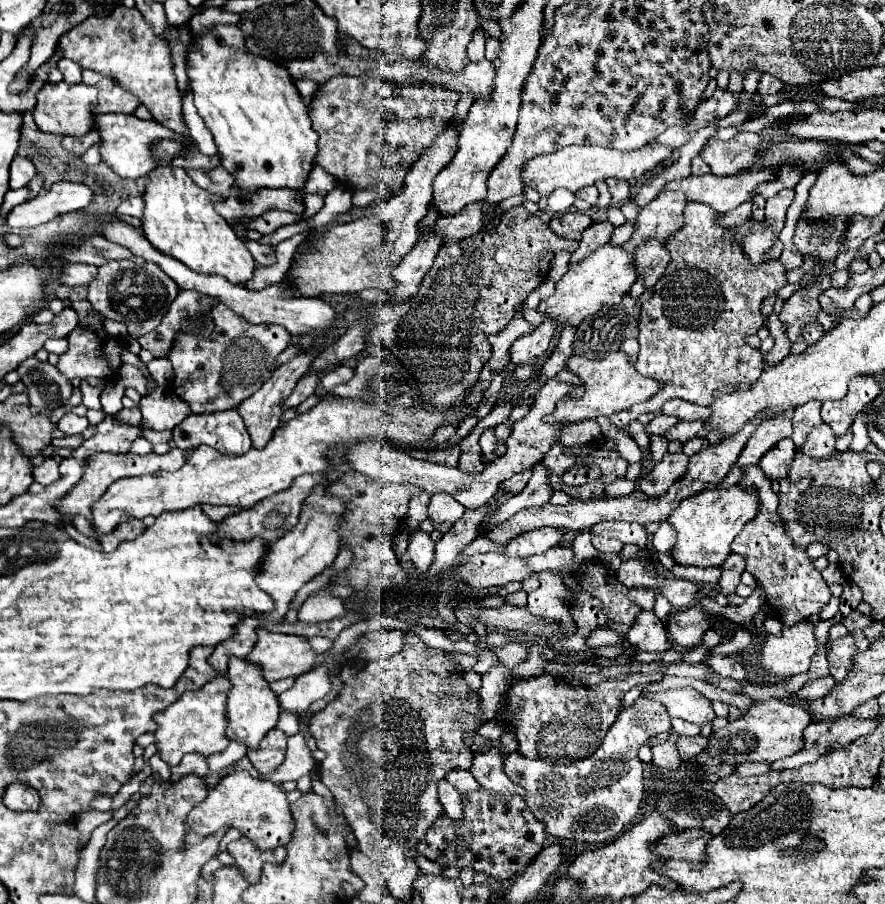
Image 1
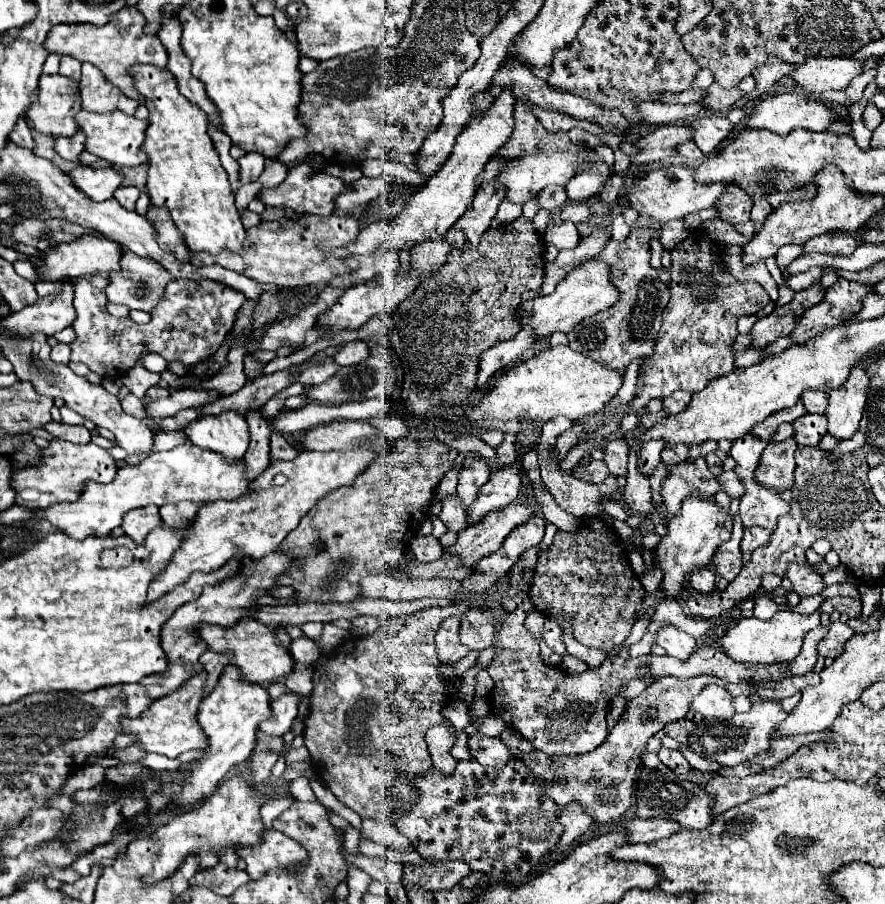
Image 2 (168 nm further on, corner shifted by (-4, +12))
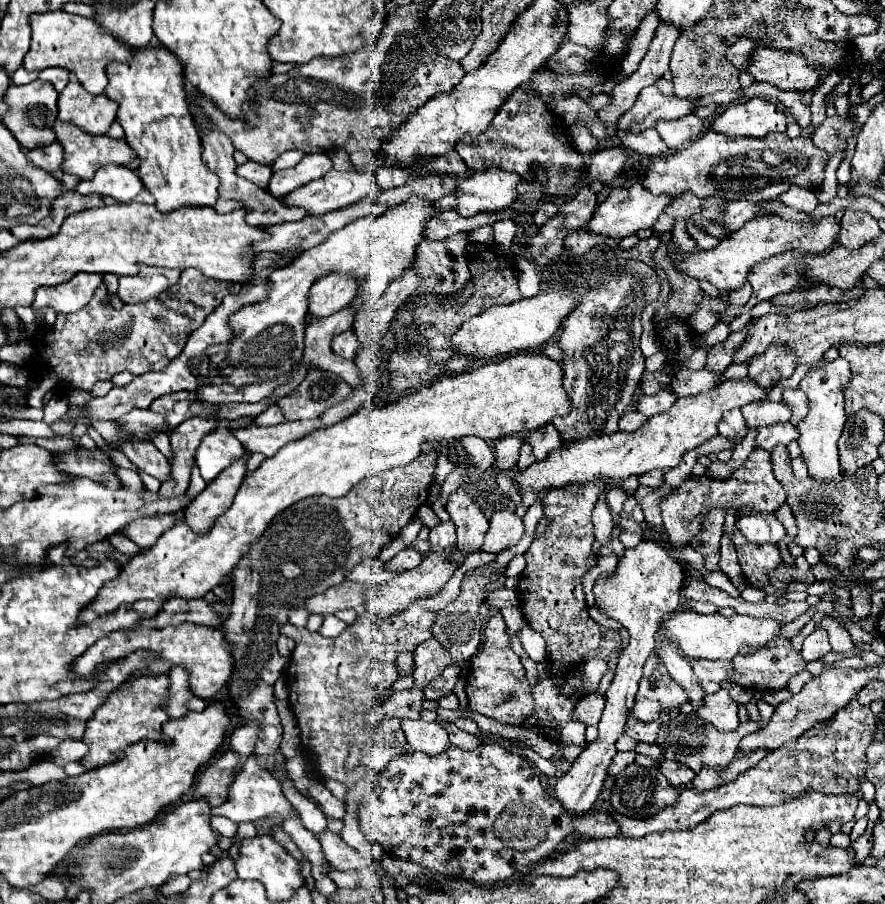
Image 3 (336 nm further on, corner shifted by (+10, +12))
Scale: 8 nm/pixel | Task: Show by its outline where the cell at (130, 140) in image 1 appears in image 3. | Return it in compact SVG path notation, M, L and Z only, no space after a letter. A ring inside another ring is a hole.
M56 120L52 124L52 130L56 132L56 142L62 144L62 148L64 148L64 162L62 162L60 170L76 176L78 180L90 180L92 174L108 162L124 166L136 158L136 154L132 152L132 148L124 140L112 140L108 136L90 136L90 134L82 132L78 126L62 122L62 120Z

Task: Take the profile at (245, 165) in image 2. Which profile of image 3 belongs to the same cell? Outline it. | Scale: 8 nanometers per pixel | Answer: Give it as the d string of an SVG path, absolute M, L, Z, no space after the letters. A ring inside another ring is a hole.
M246 162L242 166L236 168L238 176L254 182L258 188L268 188L268 182L272 178L272 166L264 166L264 164L258 164L258 162Z

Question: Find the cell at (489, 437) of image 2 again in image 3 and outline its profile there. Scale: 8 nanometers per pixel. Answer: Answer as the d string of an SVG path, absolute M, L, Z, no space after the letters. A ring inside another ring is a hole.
M466 436L462 440L462 444L464 444L466 454L472 460L472 466L476 466L478 470L488 470L494 464L494 454L492 454L490 446L484 440L480 440L478 436Z

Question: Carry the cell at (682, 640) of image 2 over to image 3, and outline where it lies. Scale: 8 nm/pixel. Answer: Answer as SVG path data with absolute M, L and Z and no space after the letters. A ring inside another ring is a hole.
M662 642L662 648L658 650L658 658L666 666L672 680L676 680L688 692L688 702L694 706L694 710L702 708L706 692L700 688L700 684L698 684L698 680L696 680L696 676L692 672L690 662L680 654L676 644Z

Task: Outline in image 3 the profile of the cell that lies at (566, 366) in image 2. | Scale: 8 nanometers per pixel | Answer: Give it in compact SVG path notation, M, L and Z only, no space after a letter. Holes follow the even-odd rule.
M516 354L498 364L488 362L464 374L446 376L382 408L364 406L334 426L286 444L276 456L266 458L256 472L246 476L234 496L234 504L216 520L210 534L198 536L186 522L176 522L152 548L120 566L120 576L112 584L104 584L96 600L80 612L80 624L90 624L120 604L138 600L204 598L206 592L216 588L232 572L276 514L306 496L344 496L366 476L406 466L420 456L422 442L458 440L468 434L488 442L510 434L532 432L556 416L566 416L570 412L570 398L562 380L564 372L556 360L542 354Z

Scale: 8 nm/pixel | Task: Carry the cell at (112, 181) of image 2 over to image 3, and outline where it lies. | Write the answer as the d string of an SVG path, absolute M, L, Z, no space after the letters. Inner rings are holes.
M108 164L96 170L91 180L82 180L76 186L76 192L82 195L98 194L114 198L116 202L128 202L144 188L142 180L128 168Z

